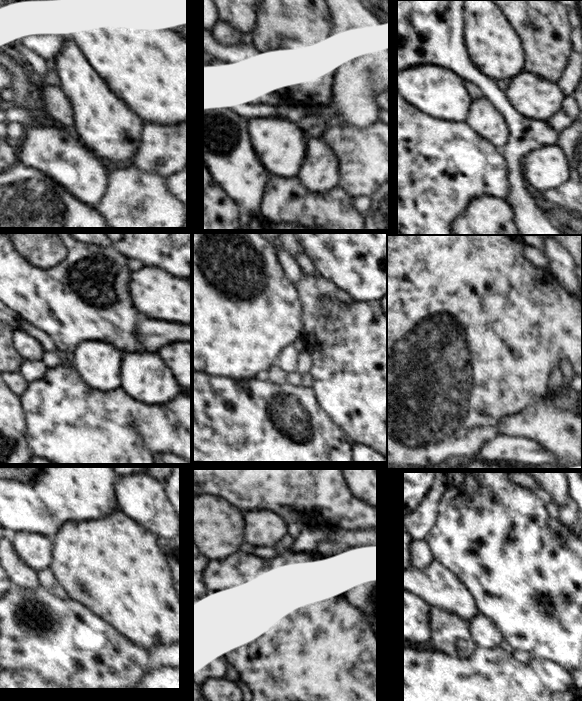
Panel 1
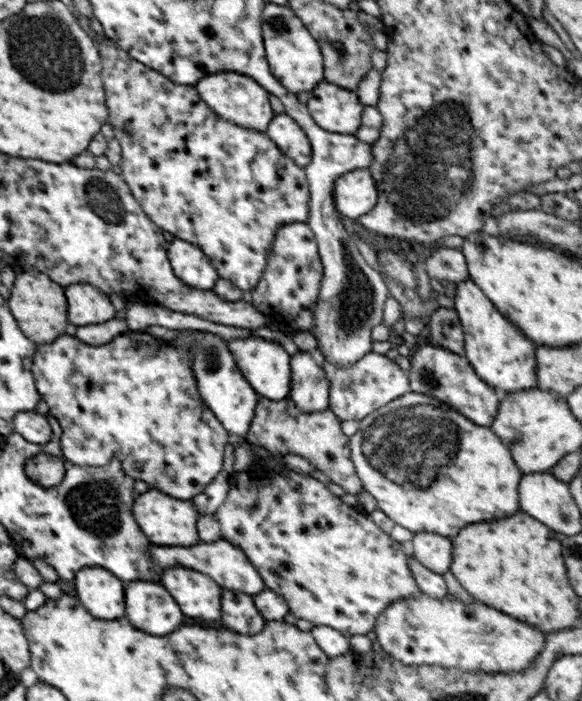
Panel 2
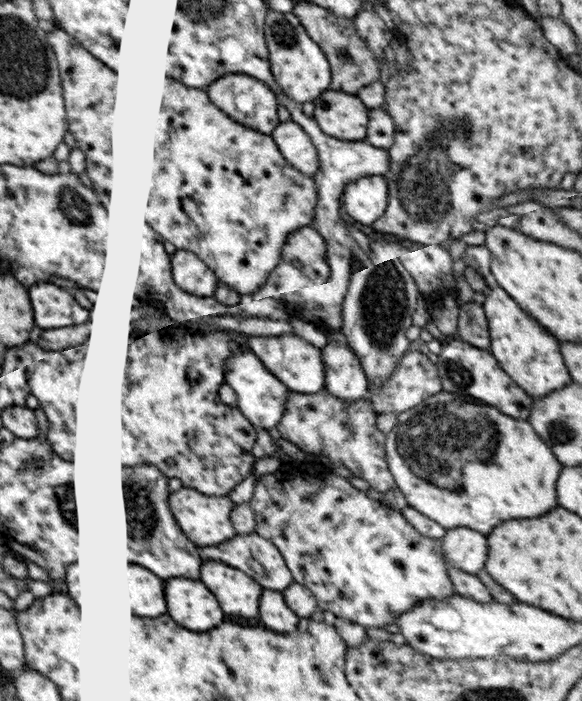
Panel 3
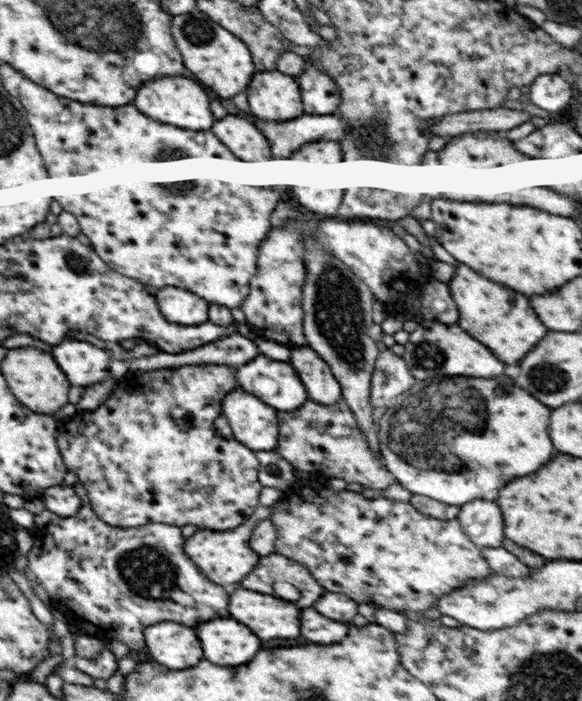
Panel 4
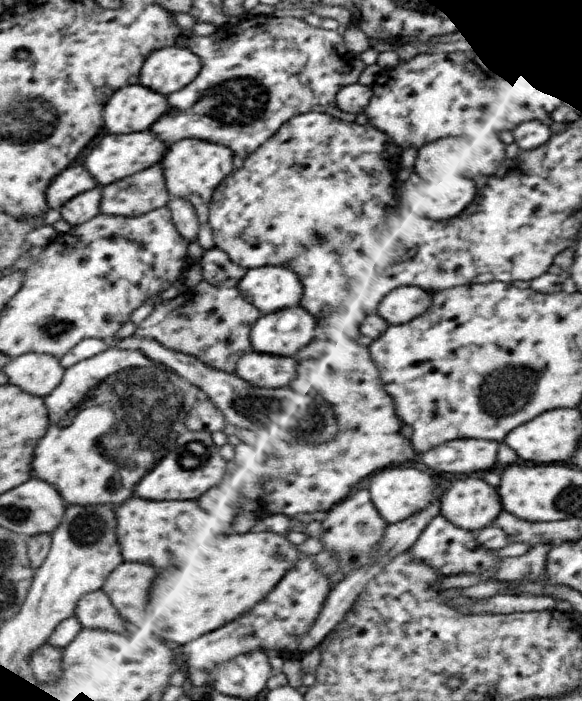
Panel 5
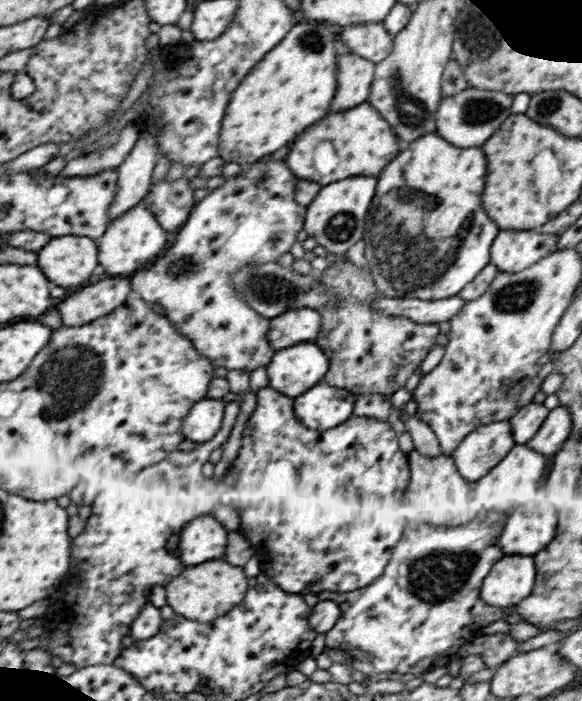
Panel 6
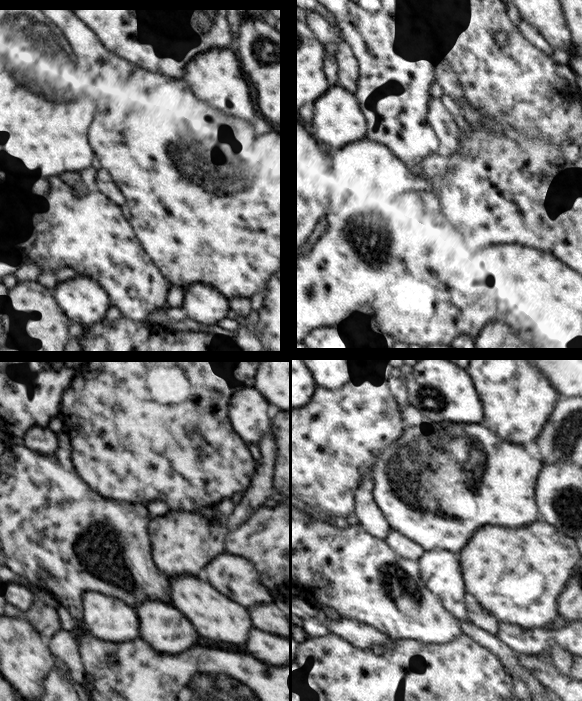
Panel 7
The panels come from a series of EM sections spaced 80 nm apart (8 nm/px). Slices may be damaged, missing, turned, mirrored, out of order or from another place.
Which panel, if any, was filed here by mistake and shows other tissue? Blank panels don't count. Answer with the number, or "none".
none

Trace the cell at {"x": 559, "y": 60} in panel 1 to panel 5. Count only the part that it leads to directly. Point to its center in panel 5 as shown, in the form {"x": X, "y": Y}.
{"x": 533, "y": 533}

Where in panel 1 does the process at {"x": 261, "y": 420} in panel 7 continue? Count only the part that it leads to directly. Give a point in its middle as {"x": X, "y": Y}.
{"x": 233, "y": 161}

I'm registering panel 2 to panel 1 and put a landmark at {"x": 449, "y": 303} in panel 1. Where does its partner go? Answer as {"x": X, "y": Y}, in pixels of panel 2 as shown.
{"x": 457, "y": 90}

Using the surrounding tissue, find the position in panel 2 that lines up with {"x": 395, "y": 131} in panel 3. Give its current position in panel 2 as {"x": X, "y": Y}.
{"x": 389, "y": 126}

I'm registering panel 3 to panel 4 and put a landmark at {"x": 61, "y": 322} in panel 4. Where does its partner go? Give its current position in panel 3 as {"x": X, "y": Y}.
{"x": 45, "y": 261}

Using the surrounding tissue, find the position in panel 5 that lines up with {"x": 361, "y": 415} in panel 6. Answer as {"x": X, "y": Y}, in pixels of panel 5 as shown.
{"x": 237, "y": 269}

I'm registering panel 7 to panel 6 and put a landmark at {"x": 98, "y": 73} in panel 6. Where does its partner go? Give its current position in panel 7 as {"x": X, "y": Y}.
{"x": 527, "y": 109}

